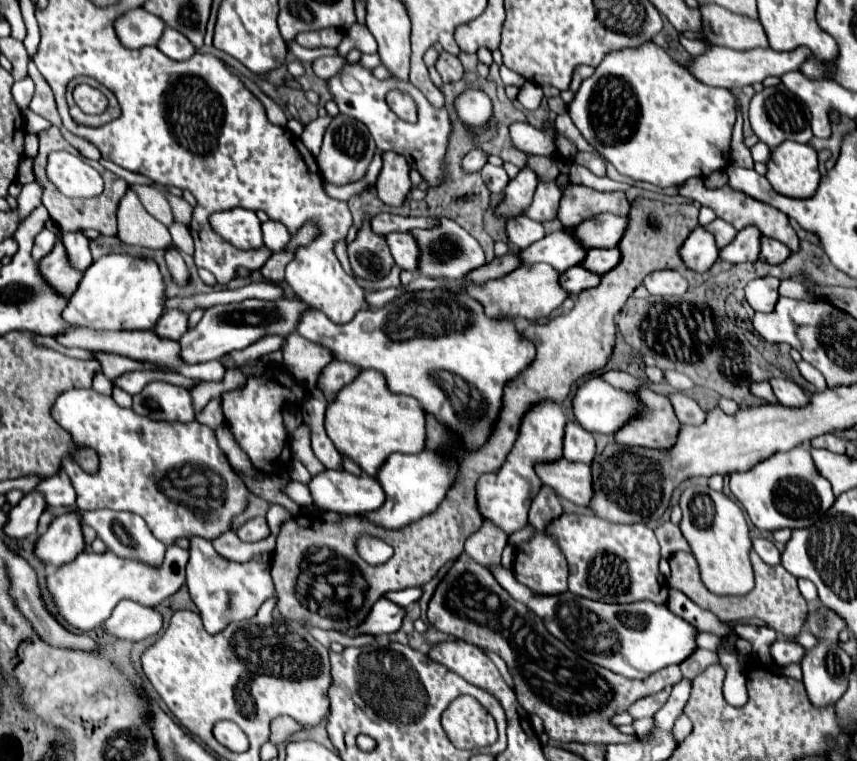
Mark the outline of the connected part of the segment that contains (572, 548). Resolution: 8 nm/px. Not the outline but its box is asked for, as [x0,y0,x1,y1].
[551,513,667,603]

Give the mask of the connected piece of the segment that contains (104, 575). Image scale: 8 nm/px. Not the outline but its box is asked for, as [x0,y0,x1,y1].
[47,545,189,631]

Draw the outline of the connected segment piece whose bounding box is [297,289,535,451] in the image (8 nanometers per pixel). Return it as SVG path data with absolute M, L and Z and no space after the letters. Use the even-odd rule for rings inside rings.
M441 289L405 293L377 311L355 313L347 325L335 325L321 311L307 309L299 317L297 333L313 343L329 347L335 359L349 361L361 369L377 369L385 373L387 385L393 393L415 397L425 413L431 413L461 439L465 451L481 449L489 441L503 407L503 387L535 359L535 343L517 331L513 319L491 319L485 315L483 305L467 293ZM461 379L471 387L461 387Z

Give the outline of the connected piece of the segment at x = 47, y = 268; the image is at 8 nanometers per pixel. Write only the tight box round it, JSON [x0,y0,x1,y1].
[39,239,83,297]

